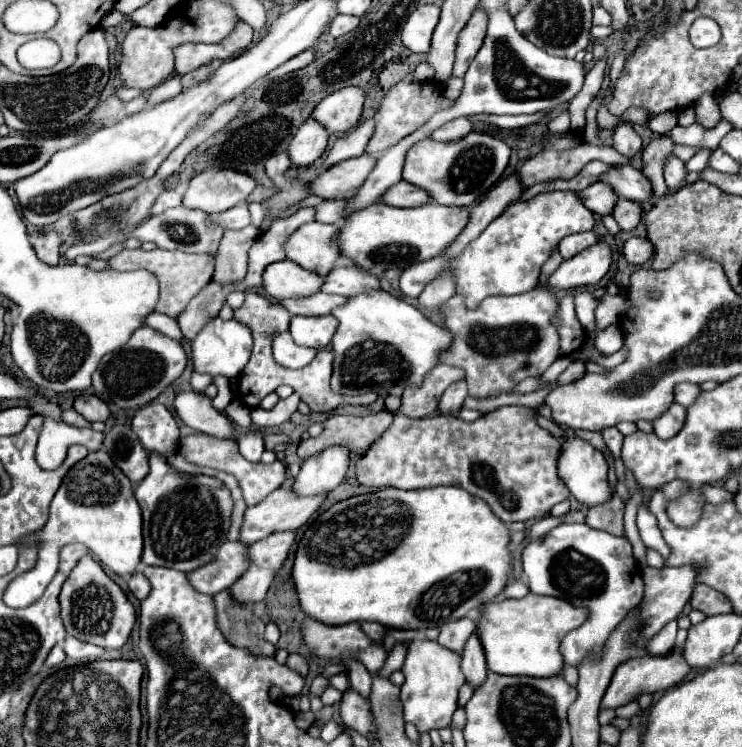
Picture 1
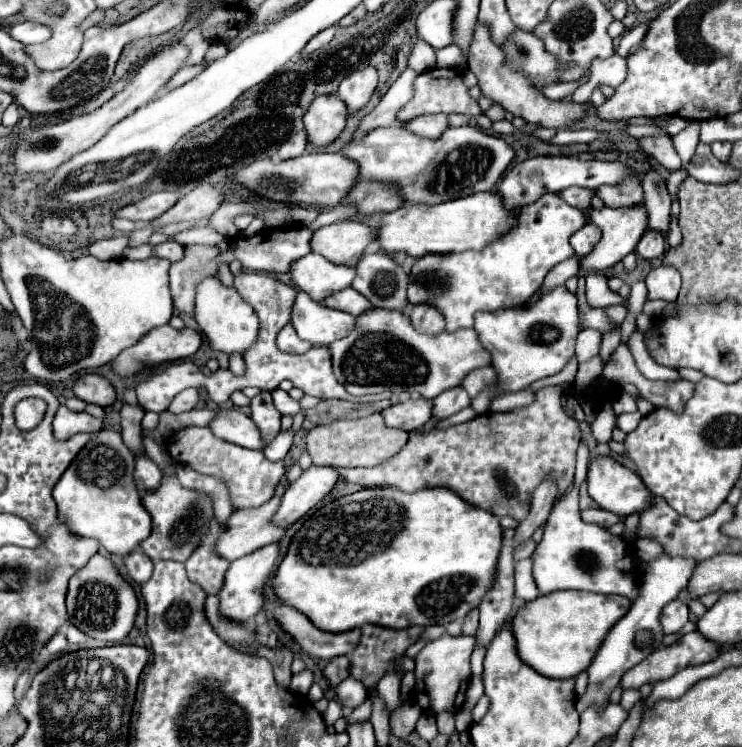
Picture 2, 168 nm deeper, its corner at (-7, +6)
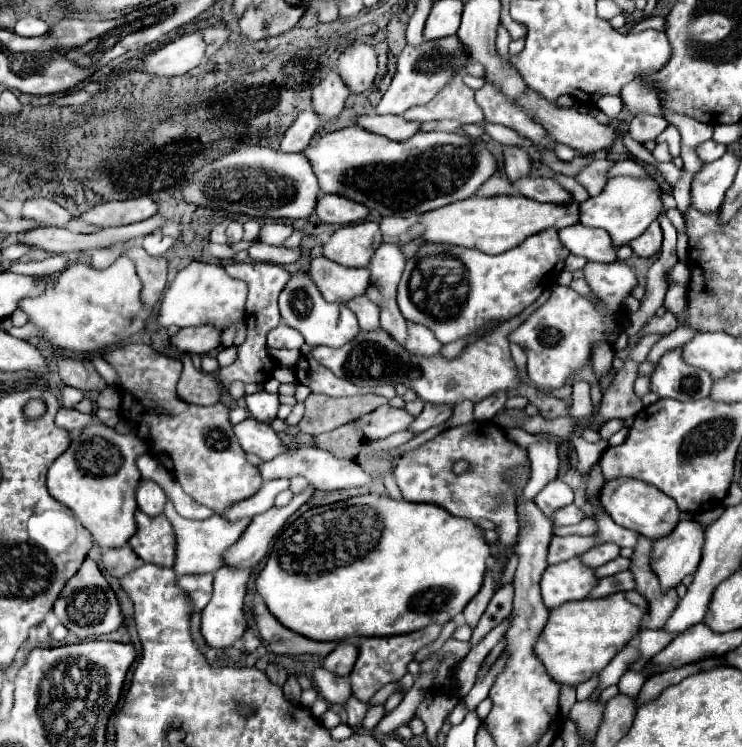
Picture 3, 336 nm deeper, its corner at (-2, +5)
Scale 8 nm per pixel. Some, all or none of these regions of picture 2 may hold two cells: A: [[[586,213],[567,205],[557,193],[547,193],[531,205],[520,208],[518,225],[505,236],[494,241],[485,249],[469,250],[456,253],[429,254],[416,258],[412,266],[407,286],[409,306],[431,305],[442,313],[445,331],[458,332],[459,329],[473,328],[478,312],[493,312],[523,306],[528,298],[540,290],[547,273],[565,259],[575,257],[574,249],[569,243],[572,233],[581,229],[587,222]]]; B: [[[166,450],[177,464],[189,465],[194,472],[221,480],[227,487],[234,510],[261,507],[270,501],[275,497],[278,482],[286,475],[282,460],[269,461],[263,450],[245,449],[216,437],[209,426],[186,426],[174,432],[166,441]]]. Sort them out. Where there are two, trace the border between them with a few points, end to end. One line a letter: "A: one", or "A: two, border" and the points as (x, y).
A: one
B: one

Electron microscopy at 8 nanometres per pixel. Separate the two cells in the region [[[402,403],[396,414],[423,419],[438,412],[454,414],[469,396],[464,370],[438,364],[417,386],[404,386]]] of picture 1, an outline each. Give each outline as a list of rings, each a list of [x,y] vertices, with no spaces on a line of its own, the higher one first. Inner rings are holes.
[[[438,364],[424,377],[420,385],[404,386],[402,403],[395,413],[412,416],[412,419],[423,419],[438,413],[443,392],[461,379],[464,379],[464,370]]]
[[[464,379],[455,381],[452,385],[447,387],[440,399],[438,412],[445,414],[454,414],[463,408],[465,398],[469,396],[468,386]]]

